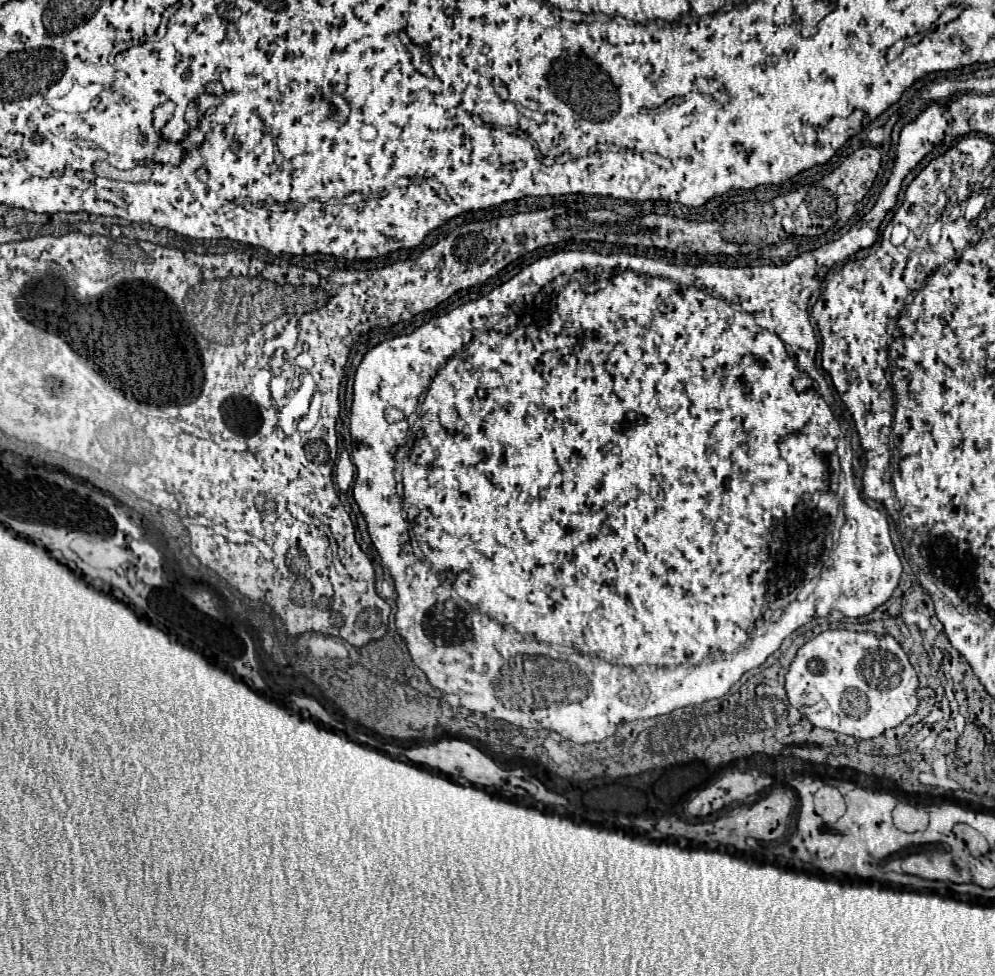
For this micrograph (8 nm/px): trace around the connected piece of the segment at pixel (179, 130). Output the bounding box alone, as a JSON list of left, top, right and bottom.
[163,110,187,142]

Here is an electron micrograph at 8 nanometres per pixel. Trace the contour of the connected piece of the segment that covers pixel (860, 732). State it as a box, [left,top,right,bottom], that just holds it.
[785,630,917,738]

